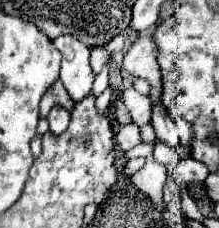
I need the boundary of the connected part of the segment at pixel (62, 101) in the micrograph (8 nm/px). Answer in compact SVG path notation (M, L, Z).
M56 80L56 82L46 90L46 94L42 96L42 100L40 100L40 116L46 118L48 112L50 112L50 108L56 106L56 104L64 106L66 110L72 110L72 104L74 104L60 80Z

